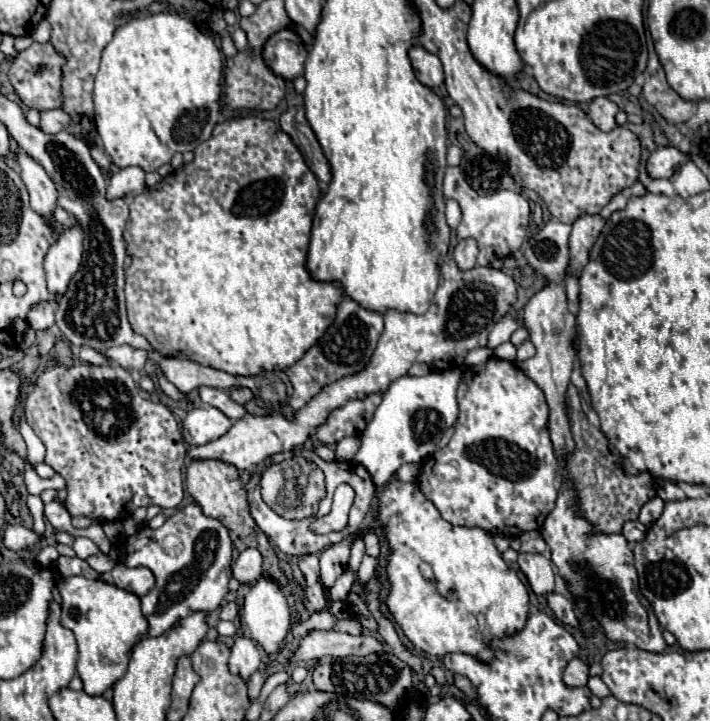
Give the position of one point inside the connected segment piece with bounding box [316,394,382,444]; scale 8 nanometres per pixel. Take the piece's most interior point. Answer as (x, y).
(350, 420)

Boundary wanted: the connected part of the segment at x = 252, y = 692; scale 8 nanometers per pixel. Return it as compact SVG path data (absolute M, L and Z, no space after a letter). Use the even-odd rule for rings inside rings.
M254 672L254 676L250 676L250 680L248 680L248 696L250 696L250 700L254 700L258 696L264 680L266 680L264 672Z

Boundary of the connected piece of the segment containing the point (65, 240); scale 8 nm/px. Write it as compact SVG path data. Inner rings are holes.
M76 224L74 228L66 228L64 234L58 236L56 244L48 250L44 258L44 272L48 290L52 294L64 294L68 282L82 260L82 228Z

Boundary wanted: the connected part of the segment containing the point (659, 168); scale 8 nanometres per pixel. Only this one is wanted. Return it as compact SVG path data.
M664 146L664 148L656 148L654 154L650 154L646 162L646 170L652 178L670 178L684 162L686 156L680 150L672 146Z

